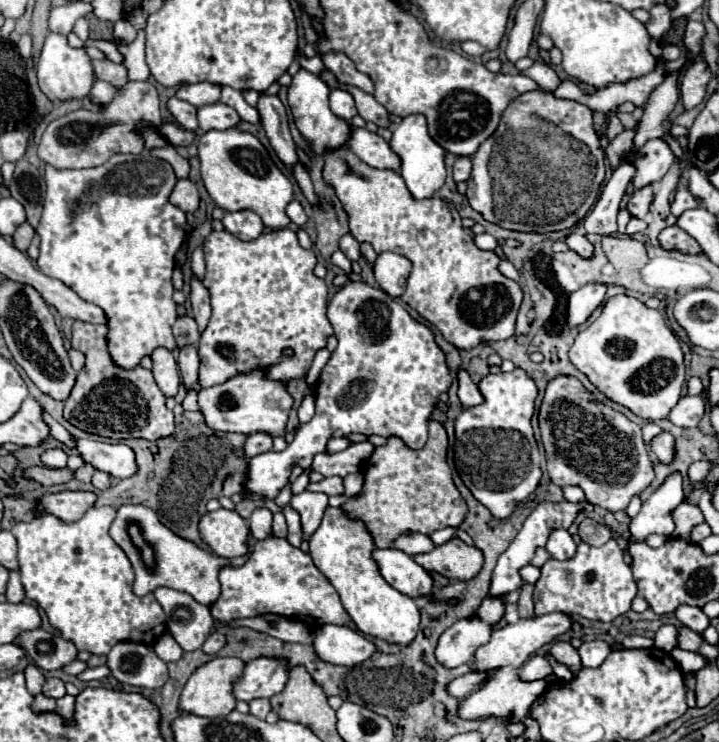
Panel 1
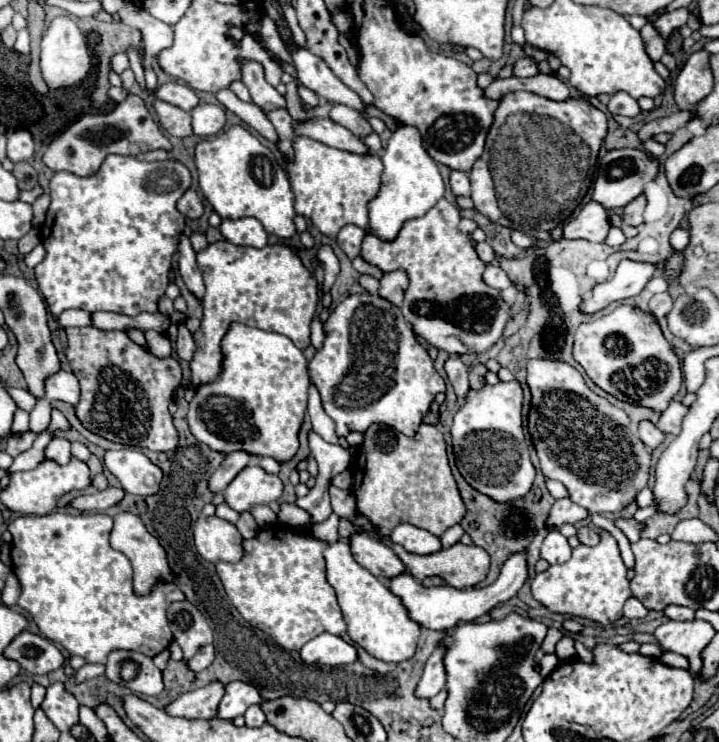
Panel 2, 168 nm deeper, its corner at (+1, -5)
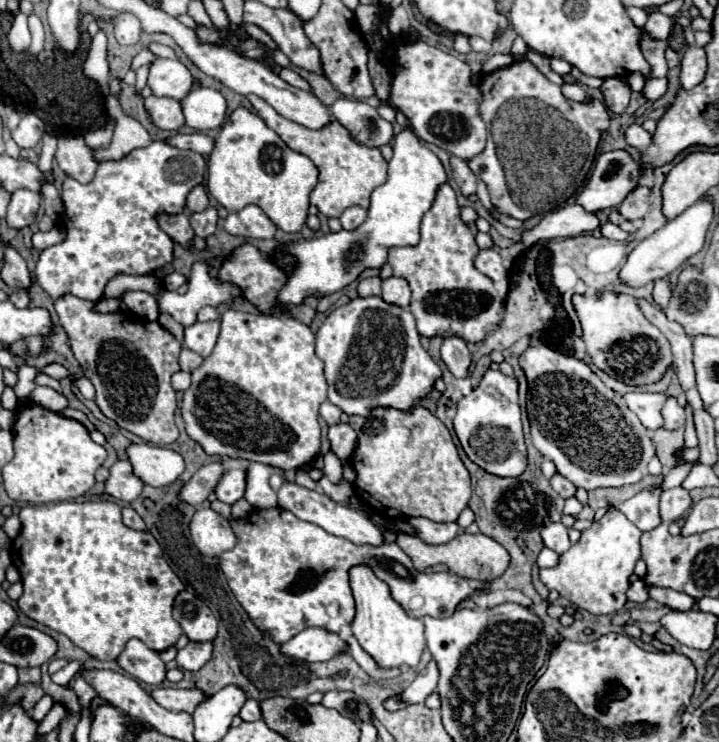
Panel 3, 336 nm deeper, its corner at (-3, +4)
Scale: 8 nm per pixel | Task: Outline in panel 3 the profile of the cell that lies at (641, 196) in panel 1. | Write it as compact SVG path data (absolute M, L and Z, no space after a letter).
M638 185L634 191L630 191L630 195L618 205L618 211L624 219L634 221L634 219L642 219L648 213L648 203L650 203L650 189Z

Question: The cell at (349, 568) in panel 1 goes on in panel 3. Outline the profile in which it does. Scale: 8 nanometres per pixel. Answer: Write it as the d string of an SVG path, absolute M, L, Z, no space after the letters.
M366 565L352 567L350 585L356 599L356 617L352 623L352 633L358 639L360 647L368 655L372 655L376 665L382 669L392 669L400 665L416 667L426 647L424 623L420 619L412 619L406 615L406 611L392 599L388 585L380 581L370 567Z

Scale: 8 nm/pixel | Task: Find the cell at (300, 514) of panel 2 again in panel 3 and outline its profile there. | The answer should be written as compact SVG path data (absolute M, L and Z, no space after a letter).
M284 483L278 491L278 505L282 509L288 509L292 511L298 519L302 521L308 521L308 523L314 523L314 525L320 525L324 531L332 533L332 535L338 535L338 537L344 537L356 545L380 545L382 543L382 537L380 537L380 529L372 523L370 517L366 517L362 511L358 509L352 509L352 507L346 507L342 503L336 503L332 501L330 497L318 493L318 491L310 491L306 487L300 487L296 483Z

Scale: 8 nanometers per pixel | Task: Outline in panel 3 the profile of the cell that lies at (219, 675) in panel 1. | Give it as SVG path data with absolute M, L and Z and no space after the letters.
M156 687L150 695L164 709L170 709L170 711L186 711L186 713L194 713L194 709L198 707L198 703L202 703L202 701L208 699L198 689L178 689L178 687L168 687L168 689Z

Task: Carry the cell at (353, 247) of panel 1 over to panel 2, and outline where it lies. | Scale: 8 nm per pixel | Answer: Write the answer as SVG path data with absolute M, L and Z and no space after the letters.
M350 224L350 226L344 226L344 228L338 232L336 242L338 242L338 246L346 252L346 256L348 256L350 260L354 260L354 258L360 256L362 238L364 238L364 232L362 232L358 226Z

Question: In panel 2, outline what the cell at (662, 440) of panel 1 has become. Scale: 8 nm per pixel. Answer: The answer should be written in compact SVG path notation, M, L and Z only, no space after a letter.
M640 422L638 424L638 436L640 436L640 440L648 446L648 448L656 448L662 440L664 440L664 432L662 430L658 430L654 424L650 424L650 422Z

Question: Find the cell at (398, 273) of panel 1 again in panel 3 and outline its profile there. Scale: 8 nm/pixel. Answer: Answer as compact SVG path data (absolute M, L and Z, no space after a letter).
M388 277L382 281L382 299L386 303L398 305L406 309L410 305L410 287L404 279L400 277Z

